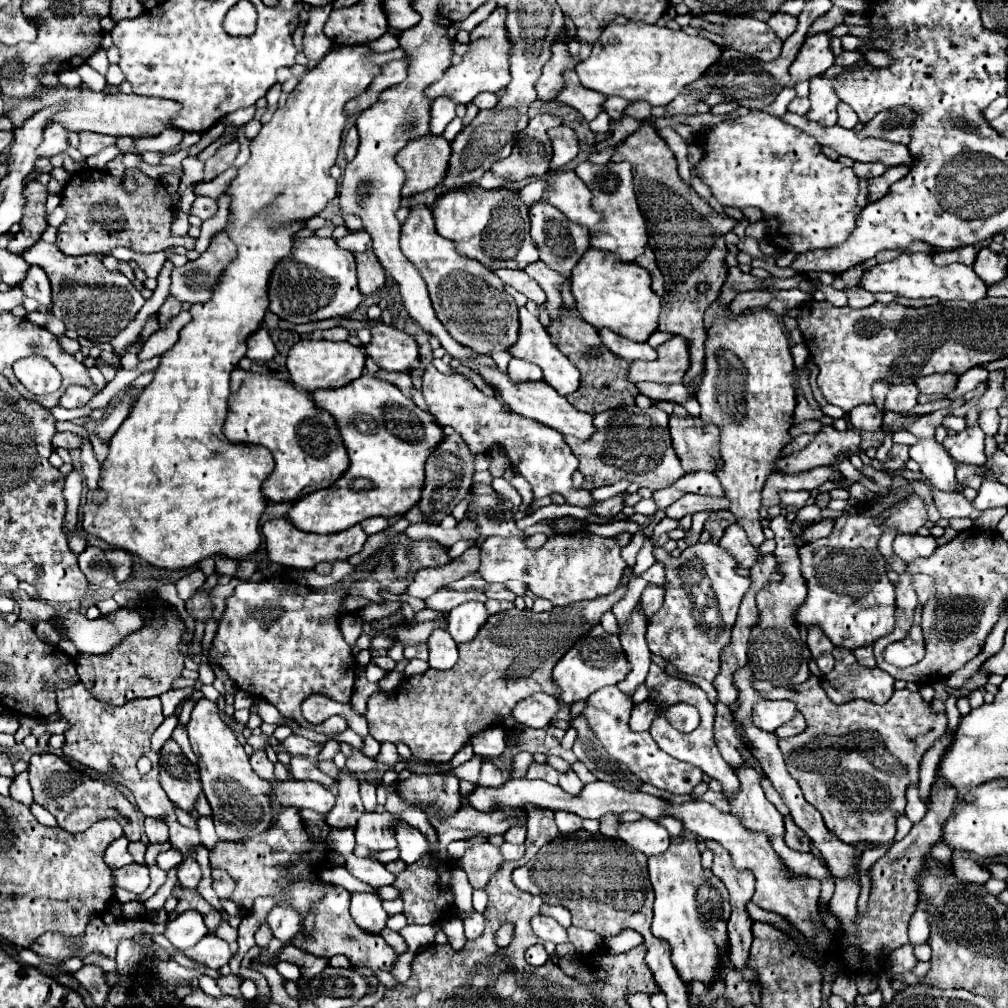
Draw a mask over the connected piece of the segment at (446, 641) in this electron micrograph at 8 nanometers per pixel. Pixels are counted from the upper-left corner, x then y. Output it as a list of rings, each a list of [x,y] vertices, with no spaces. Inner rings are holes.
[[[434,630],[428,638],[428,650],[430,650],[430,668],[436,670],[450,670],[458,660],[458,648],[452,636],[446,630]]]

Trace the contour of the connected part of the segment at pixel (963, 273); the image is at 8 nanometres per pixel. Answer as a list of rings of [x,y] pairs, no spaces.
[[[904,252],[892,262],[876,264],[874,268],[870,268],[862,274],[858,286],[868,292],[892,292],[896,296],[906,296],[906,298],[936,296],[942,302],[944,300],[976,302],[986,296],[986,284],[974,274],[974,270],[970,266],[964,266],[964,264],[936,266],[932,262],[932,256],[926,252],[914,252],[914,254]]]

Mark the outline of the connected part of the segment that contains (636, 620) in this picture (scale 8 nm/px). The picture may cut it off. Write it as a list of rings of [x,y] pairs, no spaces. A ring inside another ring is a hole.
[[[634,608],[628,626],[624,630],[620,630],[620,642],[622,642],[624,654],[628,656],[630,672],[616,686],[626,696],[632,696],[636,692],[636,688],[646,680],[646,674],[650,668],[650,650],[648,650],[648,644],[644,640],[646,624],[648,624],[648,620],[644,616],[640,616],[640,612]]]

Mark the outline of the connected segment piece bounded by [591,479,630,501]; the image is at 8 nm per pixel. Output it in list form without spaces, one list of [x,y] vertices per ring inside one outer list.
[[[623,479],[623,480],[619,481],[618,483],[615,483],[610,486],[594,488],[591,491],[591,493],[592,493],[593,498],[596,501],[602,501],[609,497],[618,495],[621,492],[624,492],[629,485],[630,485],[630,482],[626,479]]]

